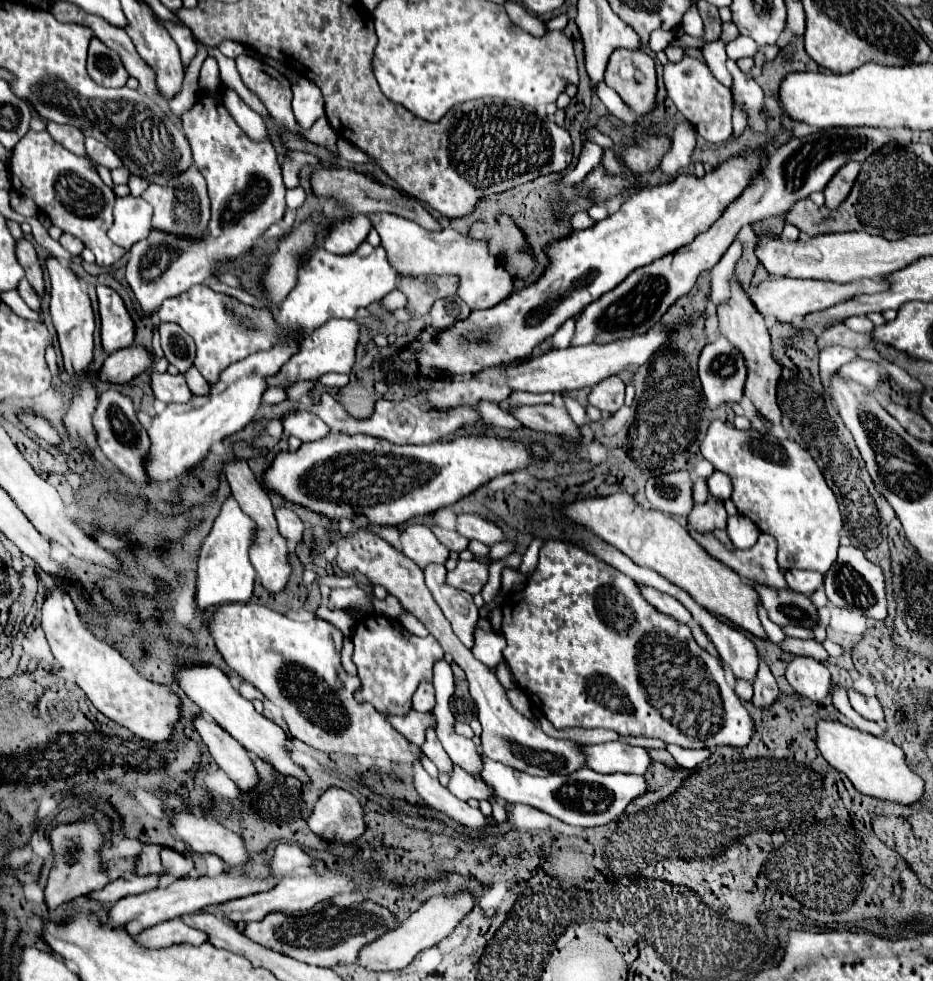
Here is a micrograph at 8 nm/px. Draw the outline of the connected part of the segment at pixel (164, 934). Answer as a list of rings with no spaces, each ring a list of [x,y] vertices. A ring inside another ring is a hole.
[[[174,918],[168,922],[160,922],[158,926],[146,928],[140,934],[134,934],[132,940],[144,948],[168,948],[184,942],[198,946],[198,944],[204,944],[208,938],[204,932],[186,926],[180,918]]]

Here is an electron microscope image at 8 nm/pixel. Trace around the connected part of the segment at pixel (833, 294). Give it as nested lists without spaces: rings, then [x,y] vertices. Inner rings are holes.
[[[770,278],[766,282],[760,282],[754,292],[750,292],[750,300],[762,316],[772,316],[778,322],[792,322],[794,318],[800,320],[802,316],[810,312],[824,310],[828,306],[834,306],[838,302],[844,302],[856,294],[874,294],[886,290],[886,282],[882,280],[870,280],[864,278],[860,282],[848,282],[848,284],[836,284],[836,282],[826,282],[826,280],[798,280],[798,278]]]

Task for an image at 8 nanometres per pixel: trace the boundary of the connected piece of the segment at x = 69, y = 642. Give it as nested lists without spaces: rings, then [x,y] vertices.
[[[56,582],[56,586],[46,594],[42,606],[42,628],[46,640],[58,664],[76,676],[76,684],[86,692],[90,702],[106,718],[128,728],[136,736],[150,742],[166,742],[172,738],[176,722],[182,718],[182,704],[176,692],[166,684],[152,682],[144,678],[130,660],[126,660],[118,650],[106,642],[96,640],[78,620],[78,612],[70,598],[66,582]]]

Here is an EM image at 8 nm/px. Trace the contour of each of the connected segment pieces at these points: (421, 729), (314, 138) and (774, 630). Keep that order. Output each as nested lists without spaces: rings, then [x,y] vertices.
[[[410,710],[410,714],[406,714],[406,716],[386,716],[386,718],[414,746],[422,746],[426,742],[426,730],[436,728],[436,716],[432,712],[418,714],[414,710]]]
[[[326,116],[318,118],[310,128],[302,128],[300,124],[296,124],[298,132],[310,140],[310,142],[316,142],[316,144],[326,144],[330,152],[336,154],[336,134],[332,130],[332,126],[326,122]]]
[[[760,606],[760,610],[758,610],[758,616],[766,634],[768,634],[768,639],[774,642],[774,644],[782,644],[782,642],[788,638],[788,636],[784,634],[784,630],[770,620],[766,610],[764,610],[762,606]]]

